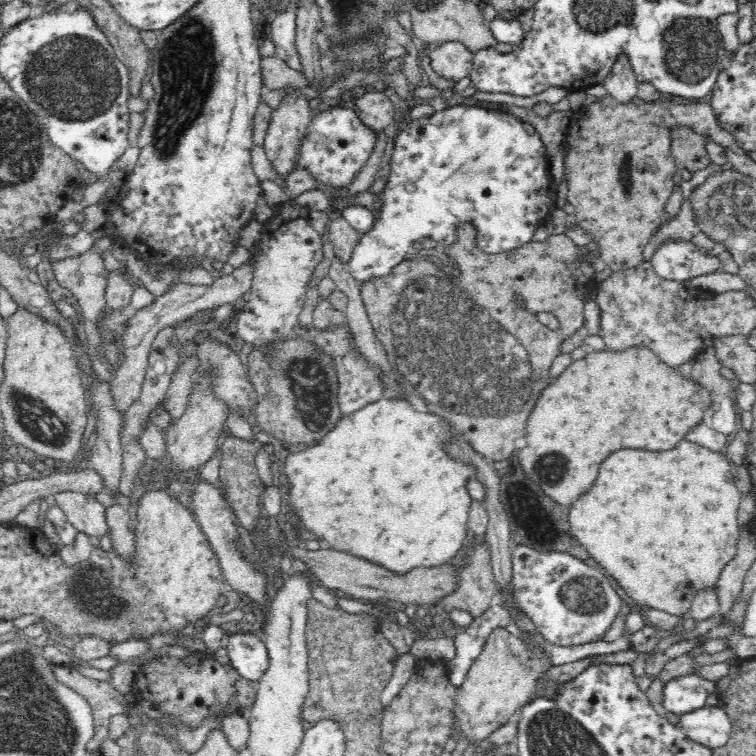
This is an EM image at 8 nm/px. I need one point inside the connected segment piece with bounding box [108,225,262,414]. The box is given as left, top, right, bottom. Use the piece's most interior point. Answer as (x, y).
(181, 300)

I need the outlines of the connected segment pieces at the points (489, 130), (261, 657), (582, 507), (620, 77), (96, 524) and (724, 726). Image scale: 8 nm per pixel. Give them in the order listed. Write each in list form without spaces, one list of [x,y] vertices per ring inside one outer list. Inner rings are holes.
[[[460,104],[440,112],[434,112],[430,116],[424,116],[424,118],[407,119],[395,138],[390,174],[388,174],[388,181],[384,190],[379,194],[381,205],[378,216],[376,216],[372,226],[365,233],[360,234],[360,240],[355,244],[353,253],[350,258],[346,258],[348,259],[349,271],[358,279],[358,282],[385,275],[390,272],[395,264],[405,258],[408,251],[412,250],[414,240],[421,241],[422,239],[432,238],[441,242],[445,247],[449,247],[456,242],[458,228],[464,224],[473,226],[475,244],[480,247],[480,250],[488,254],[510,252],[516,247],[532,241],[538,227],[542,227],[542,222],[548,220],[554,208],[556,208],[554,192],[550,192],[550,179],[549,159],[536,129],[528,122],[522,121],[510,112],[502,110],[502,108],[491,109],[484,106]]]
[[[232,634],[225,648],[230,664],[249,682],[256,682],[268,668],[266,643],[254,634]]]
[[[686,439],[670,450],[614,450],[606,460],[602,460],[598,478],[590,490],[570,504],[570,532],[624,588],[633,605],[682,616],[691,608],[695,592],[716,585],[724,564],[736,554],[740,532],[736,518],[741,493],[732,475],[734,468],[725,451],[714,452]]]
[[[622,59],[621,63],[618,63],[608,76],[605,76],[603,85],[612,98],[620,103],[628,103],[637,97],[638,83],[628,62]]]
[[[64,491],[52,494],[50,500],[60,506],[77,532],[100,539],[108,532],[104,505],[95,495]]]
[[[704,705],[681,714],[678,725],[690,739],[713,749],[726,744],[731,732],[730,722],[730,717],[719,705]]]

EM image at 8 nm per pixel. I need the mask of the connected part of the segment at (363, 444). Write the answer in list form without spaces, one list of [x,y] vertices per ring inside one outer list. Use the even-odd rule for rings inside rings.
[[[380,397],[379,399],[368,401],[362,408],[344,415],[338,422],[337,426],[326,433],[324,438],[317,445],[308,447],[306,450],[293,451],[287,456],[283,466],[284,473],[288,480],[286,488],[286,502],[294,514],[298,518],[298,522],[302,522],[305,529],[317,536],[318,540],[324,546],[330,546],[342,552],[348,552],[352,555],[366,557],[374,563],[382,564],[388,569],[396,573],[406,572],[408,569],[414,568],[416,565],[439,565],[446,560],[452,560],[460,552],[462,544],[466,538],[471,537],[468,528],[469,512],[473,499],[469,496],[469,484],[471,480],[476,479],[478,467],[462,461],[458,457],[454,457],[446,446],[452,446],[452,442],[458,442],[458,438],[463,439],[464,432],[455,429],[450,421],[435,412],[420,412],[412,406],[412,402],[407,397]]]

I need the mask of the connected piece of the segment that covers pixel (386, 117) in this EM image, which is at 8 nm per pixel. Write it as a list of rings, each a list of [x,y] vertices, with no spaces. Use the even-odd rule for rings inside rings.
[[[368,92],[350,104],[362,124],[378,133],[390,124],[396,114],[392,101],[382,92]]]

